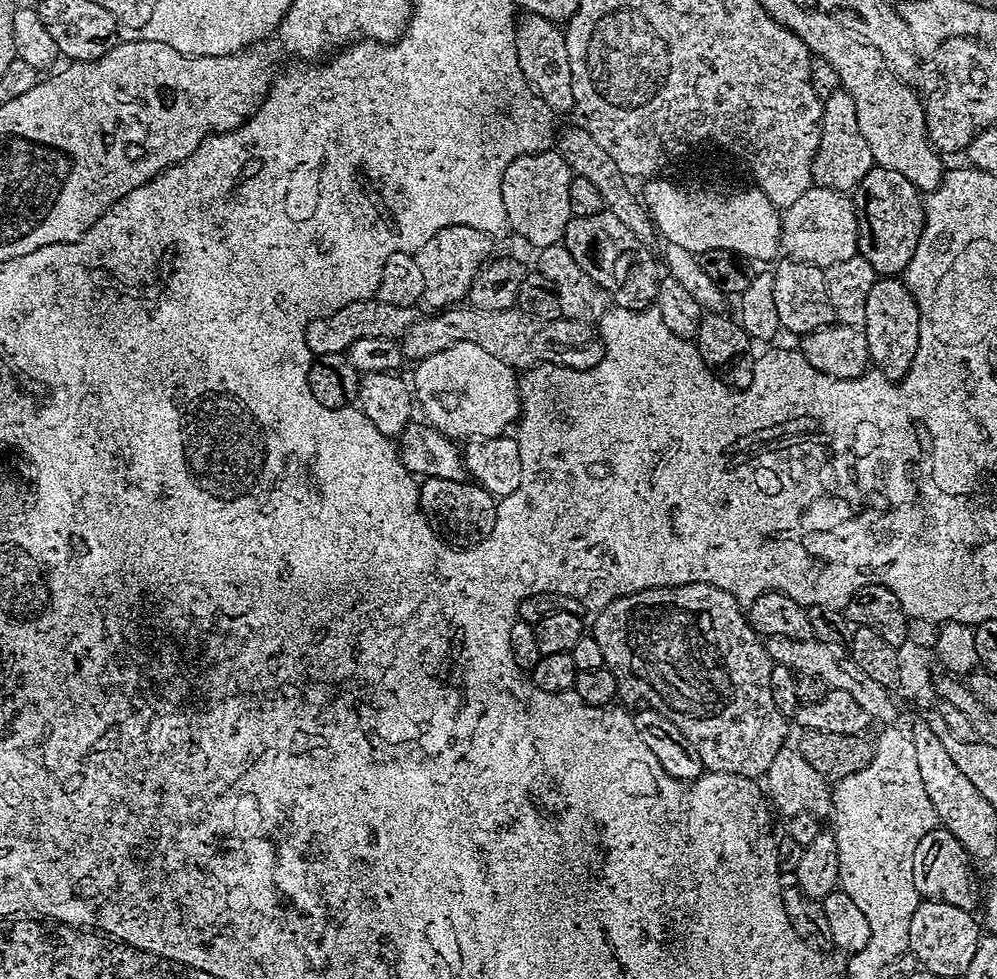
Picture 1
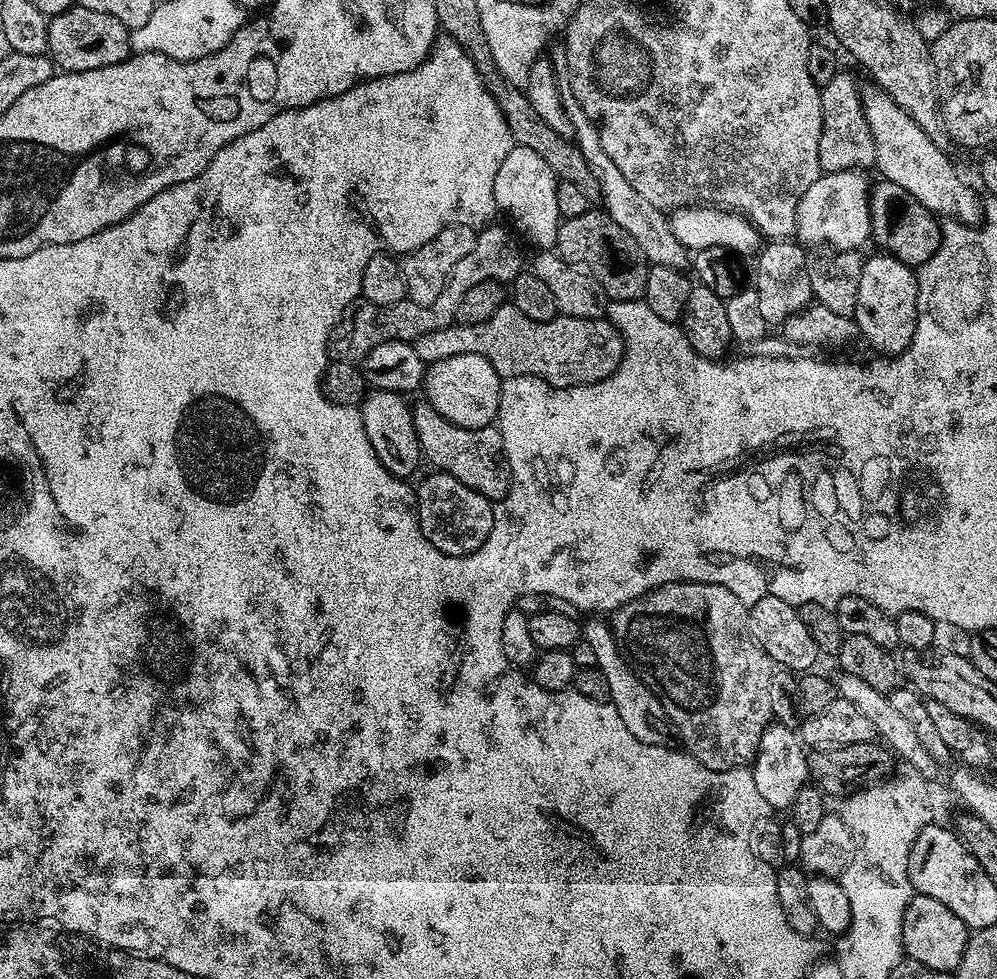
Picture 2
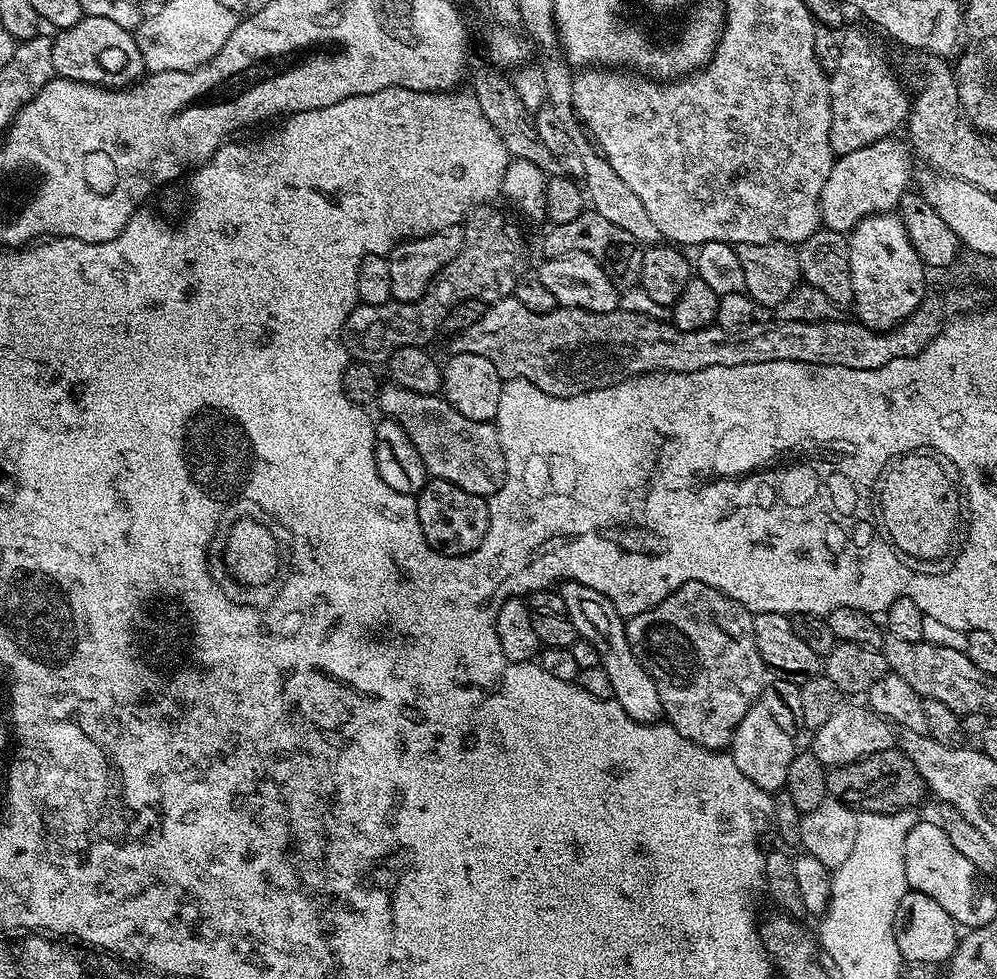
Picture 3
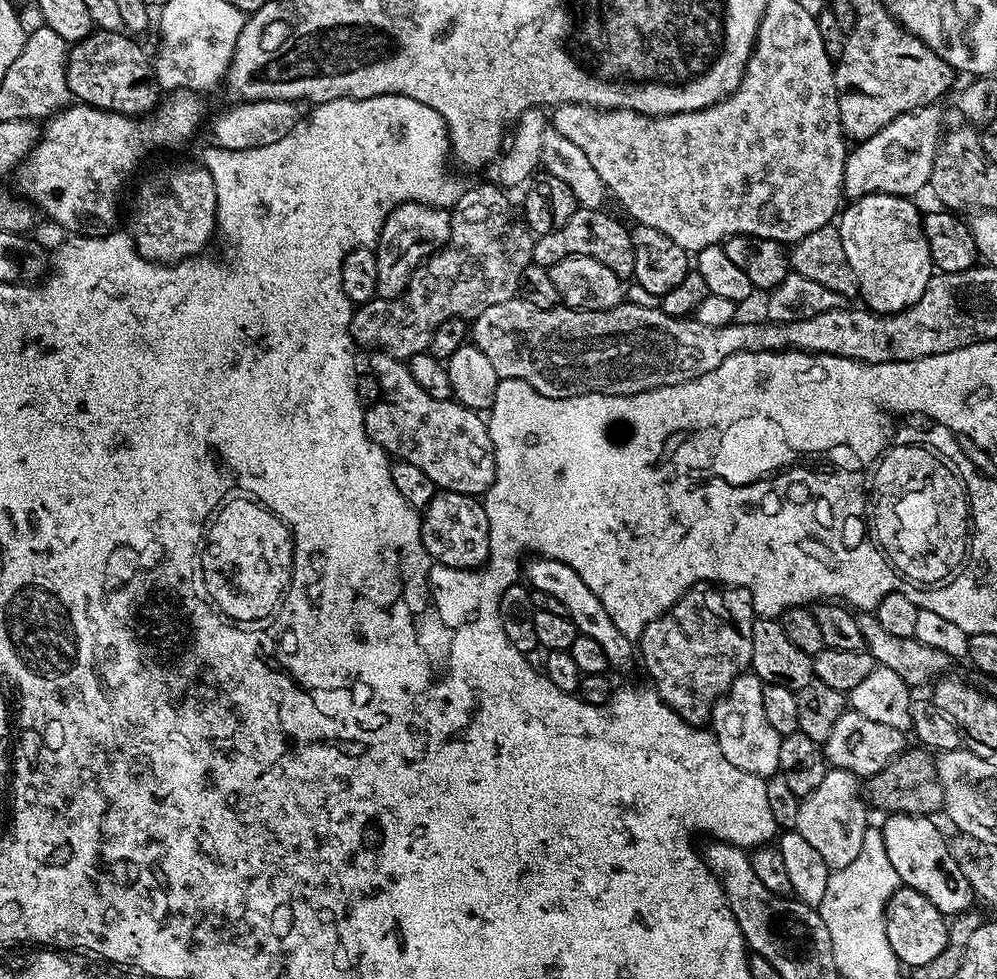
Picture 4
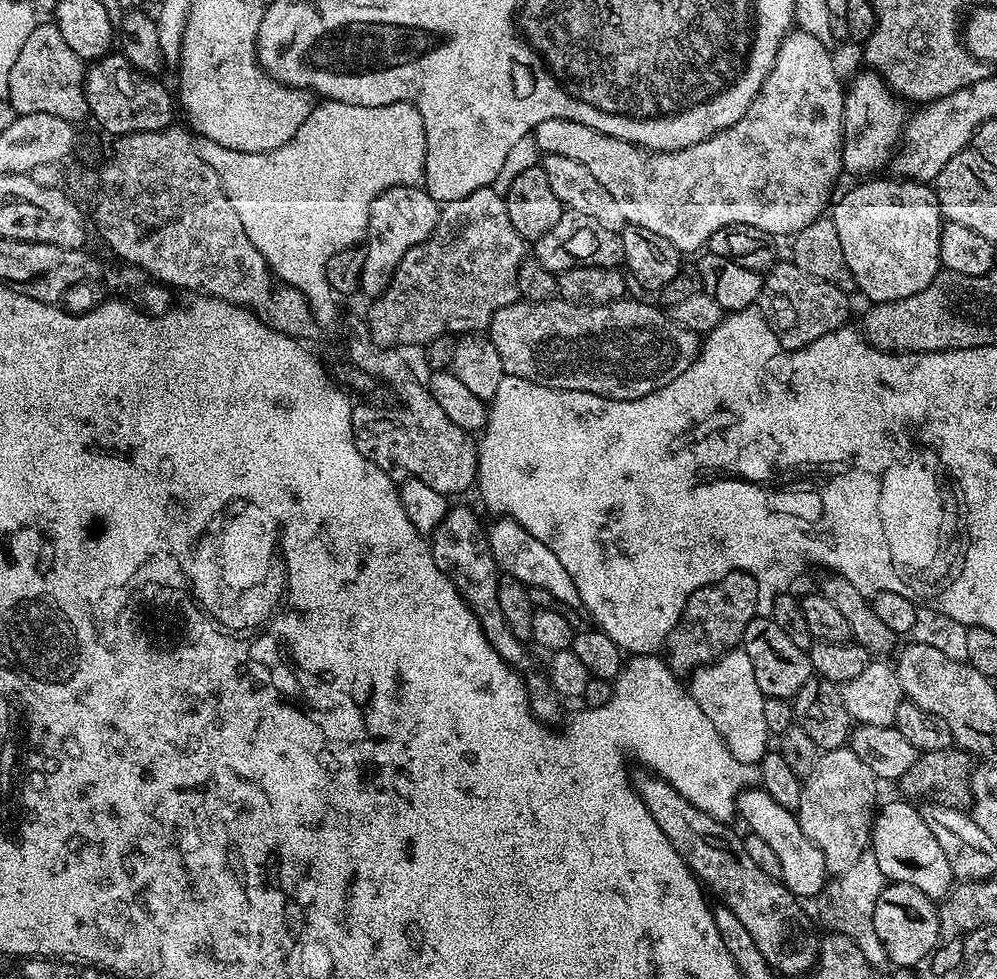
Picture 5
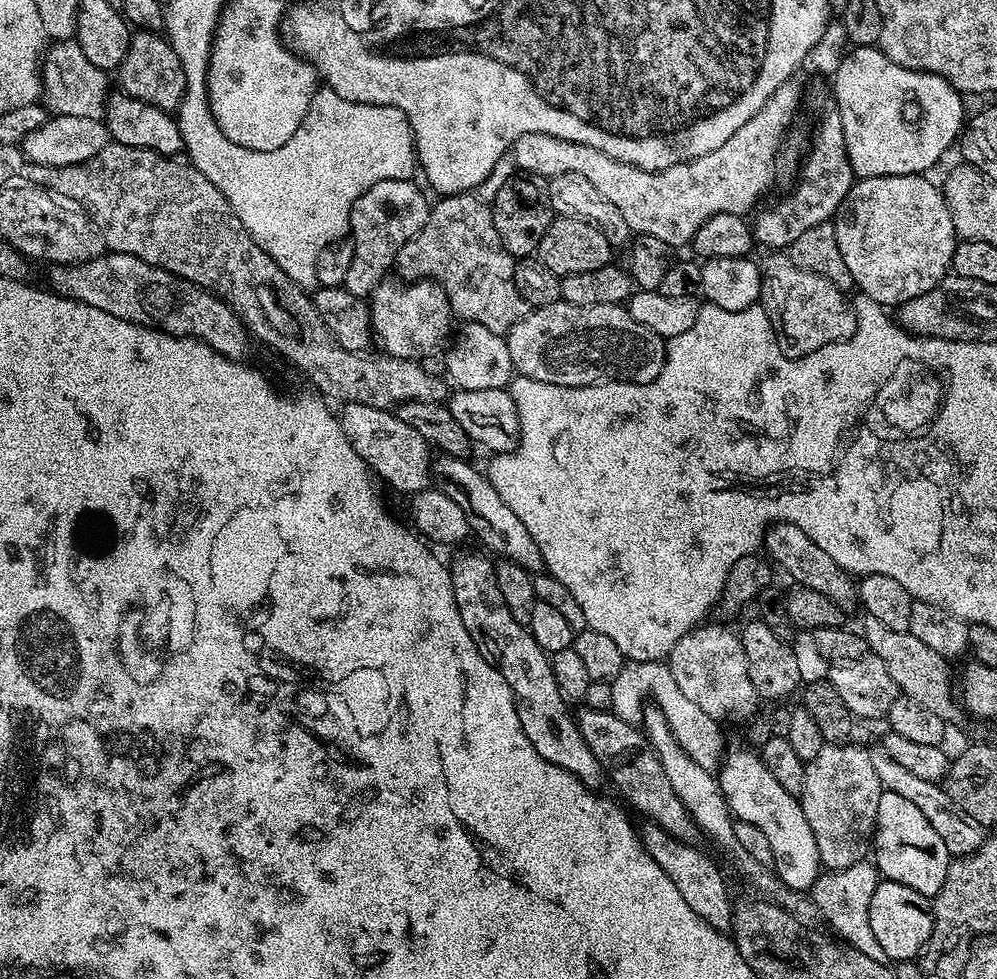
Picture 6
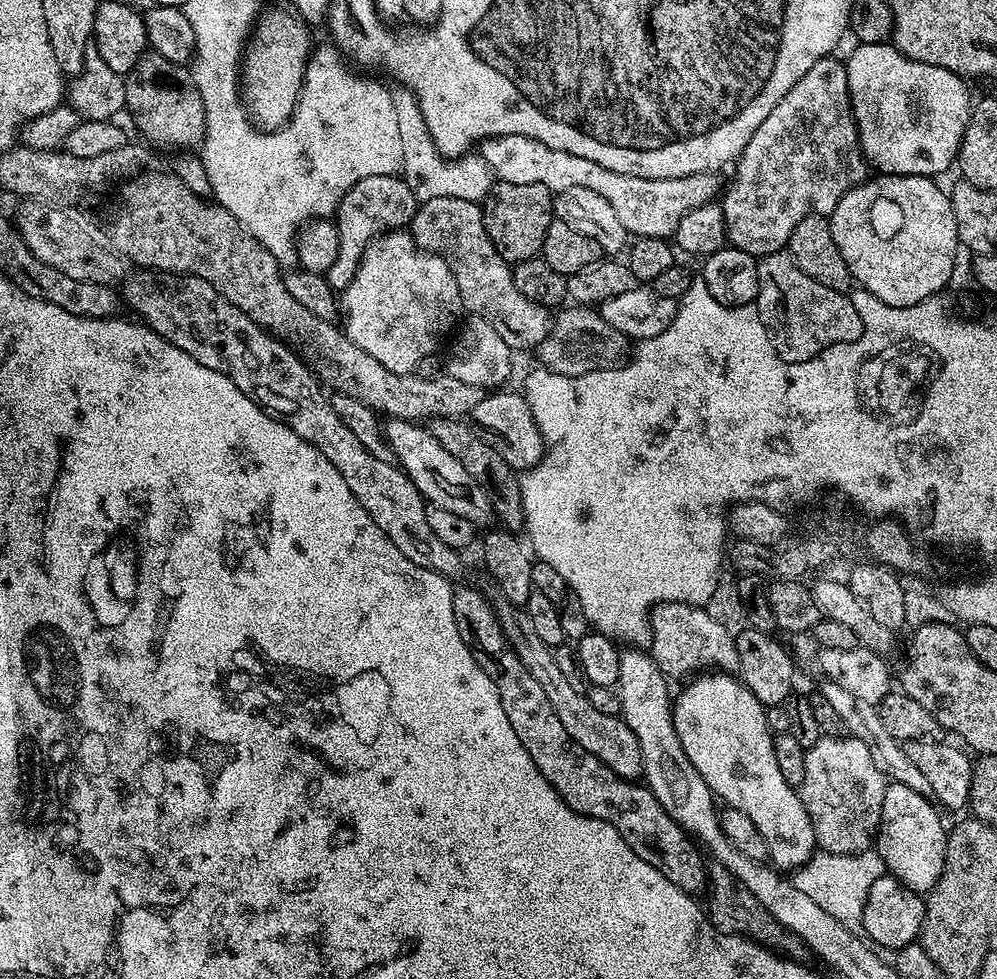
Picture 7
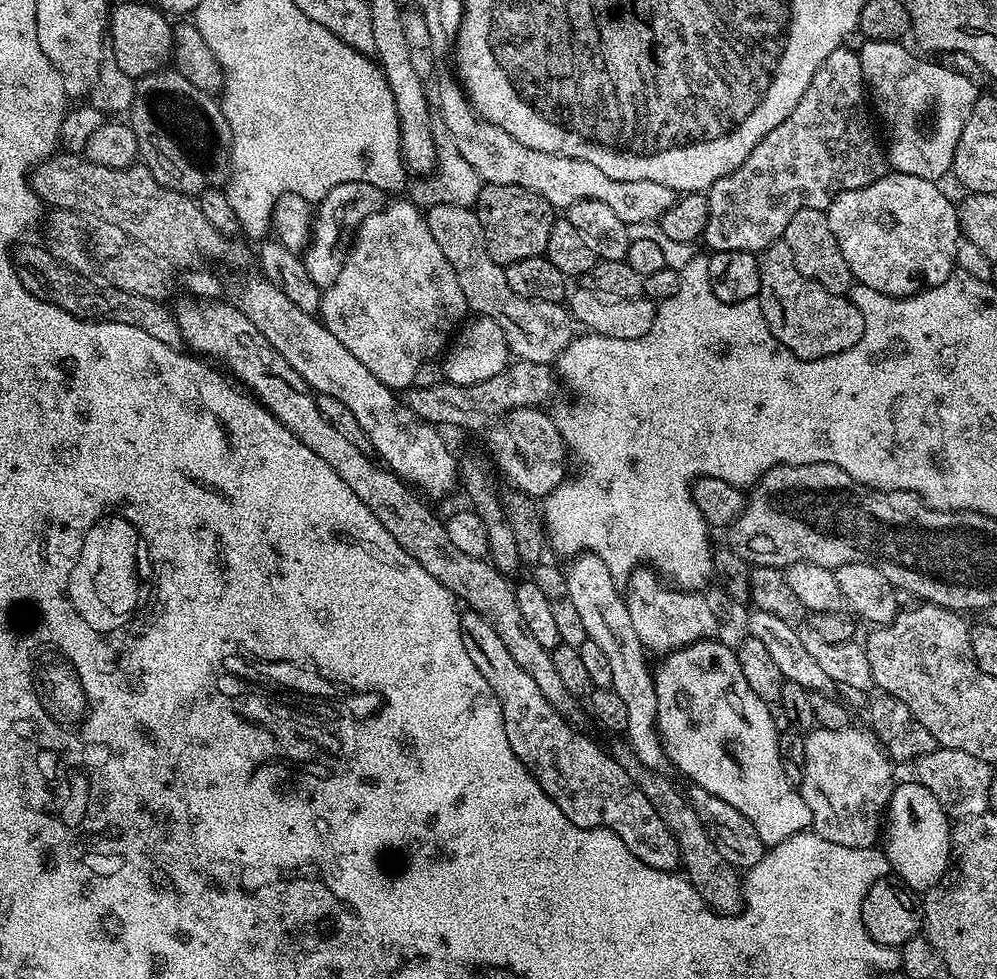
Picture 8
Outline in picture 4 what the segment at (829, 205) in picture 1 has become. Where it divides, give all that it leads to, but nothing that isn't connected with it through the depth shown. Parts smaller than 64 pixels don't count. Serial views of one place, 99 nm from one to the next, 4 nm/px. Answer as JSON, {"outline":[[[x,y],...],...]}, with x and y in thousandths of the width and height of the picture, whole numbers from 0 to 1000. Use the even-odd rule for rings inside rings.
{"outline":[[[942,105],[931,106],[928,110],[918,110],[915,114],[905,116],[893,125],[881,137],[862,144],[852,154],[847,171],[847,199],[852,205],[865,202],[869,198],[884,196],[885,198],[897,198],[898,200],[918,201],[918,196],[923,196],[932,191],[935,175],[937,174],[937,161],[939,154],[943,152],[945,136],[948,134],[947,114]]]}

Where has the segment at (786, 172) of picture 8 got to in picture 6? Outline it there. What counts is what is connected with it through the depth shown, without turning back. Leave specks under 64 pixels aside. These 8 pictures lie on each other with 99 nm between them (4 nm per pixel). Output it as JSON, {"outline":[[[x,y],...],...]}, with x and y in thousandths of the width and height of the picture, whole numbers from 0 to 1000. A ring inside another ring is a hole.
{"outline":[[[826,96],[818,102],[818,132],[814,135],[814,152],[802,172],[802,185],[791,200],[784,201],[771,212],[763,211],[757,218],[758,225],[753,226],[755,246],[759,250],[767,249],[770,255],[793,254],[796,243],[815,231],[831,228],[838,222],[856,187],[849,141],[845,141],[845,121],[841,121],[839,103],[834,97]]]}

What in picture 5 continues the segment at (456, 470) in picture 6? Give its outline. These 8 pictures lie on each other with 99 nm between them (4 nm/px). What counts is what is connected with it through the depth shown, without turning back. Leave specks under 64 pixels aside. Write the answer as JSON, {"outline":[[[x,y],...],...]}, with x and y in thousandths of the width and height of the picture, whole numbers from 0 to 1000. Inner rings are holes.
{"outline":[[[497,529],[494,535],[488,536],[487,542],[491,554],[491,566],[495,574],[499,577],[501,583],[507,588],[520,590],[530,602],[543,601],[552,607],[560,615],[569,619],[582,617],[580,599],[576,599],[576,590],[572,590],[572,585],[568,583],[568,578],[556,567],[556,562],[552,558],[547,558],[545,554],[540,554],[536,545],[532,545],[519,531],[513,529]]]}

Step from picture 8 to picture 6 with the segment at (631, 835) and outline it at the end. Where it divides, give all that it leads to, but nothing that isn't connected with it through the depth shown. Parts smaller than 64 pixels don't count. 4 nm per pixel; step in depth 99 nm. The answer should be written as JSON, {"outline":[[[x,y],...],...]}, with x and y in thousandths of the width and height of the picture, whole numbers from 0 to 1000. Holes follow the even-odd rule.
{"outline":[[[484,563],[481,564],[461,564],[451,575],[451,591],[459,627],[463,627],[463,635],[471,652],[489,677],[502,685],[504,693],[508,693],[508,701],[512,701],[516,709],[520,737],[524,737],[524,746],[528,754],[532,754],[536,766],[540,766],[548,778],[564,782],[564,787],[579,793],[590,805],[601,806],[604,785],[584,754],[578,731],[570,724],[573,723],[571,716],[560,705],[560,697],[556,697],[551,667],[536,656],[527,638],[516,635],[508,615],[504,615],[499,594],[495,594],[497,577]],[[647,841],[647,846],[641,847],[642,863],[660,880],[660,885],[676,901],[676,906],[680,908],[680,913],[684,913],[688,925],[700,934],[716,950],[729,953],[734,946],[734,924],[736,915],[730,912],[730,903],[726,900],[726,895],[722,892],[722,887],[702,867],[697,866],[697,861],[676,856],[668,848],[664,848],[658,842]]]}

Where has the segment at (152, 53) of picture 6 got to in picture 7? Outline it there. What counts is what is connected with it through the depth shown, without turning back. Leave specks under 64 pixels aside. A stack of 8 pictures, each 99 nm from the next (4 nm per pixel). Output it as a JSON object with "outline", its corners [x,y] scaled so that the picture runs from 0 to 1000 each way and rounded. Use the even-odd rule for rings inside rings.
{"outline":[[[145,55],[124,79],[124,91],[127,117],[136,122],[136,131],[149,143],[145,143],[149,148],[161,147],[176,153],[193,153],[204,148],[207,112],[203,108],[203,96],[199,96],[199,88],[186,66]]]}

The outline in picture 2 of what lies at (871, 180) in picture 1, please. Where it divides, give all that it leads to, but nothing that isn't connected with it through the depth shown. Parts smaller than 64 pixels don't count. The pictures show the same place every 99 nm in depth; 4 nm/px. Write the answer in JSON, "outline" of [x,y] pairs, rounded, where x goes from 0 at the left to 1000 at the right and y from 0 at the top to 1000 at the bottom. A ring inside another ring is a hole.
{"outline":[[[886,182],[880,183],[880,185],[880,188],[874,189],[871,202],[873,227],[875,228],[874,248],[876,250],[879,248],[883,252],[880,254],[884,258],[901,264],[916,276],[922,275],[923,271],[933,268],[933,264],[937,264],[937,259],[943,254],[944,226],[936,218],[931,217],[929,210],[925,210],[925,206],[921,206],[921,202],[917,202],[917,198],[909,198],[909,194],[905,194],[905,190],[897,190],[897,186]]]}

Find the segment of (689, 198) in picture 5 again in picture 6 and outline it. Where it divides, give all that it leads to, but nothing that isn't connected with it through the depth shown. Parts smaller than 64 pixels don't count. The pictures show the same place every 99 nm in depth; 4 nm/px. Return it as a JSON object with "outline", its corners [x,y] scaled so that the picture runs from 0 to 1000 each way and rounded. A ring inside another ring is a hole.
{"outline":[[[792,81],[780,88],[768,108],[764,108],[748,129],[740,129],[720,153],[674,168],[663,176],[649,176],[612,161],[612,157],[604,157],[604,153],[596,153],[596,149],[584,149],[543,135],[524,137],[524,141],[514,148],[512,159],[517,171],[526,178],[551,182],[560,178],[584,178],[604,202],[620,210],[620,219],[628,223],[631,235],[643,241],[664,243],[671,254],[678,255],[685,249],[686,252],[693,250],[700,231],[704,231],[708,223],[716,223],[716,219],[725,217],[741,221],[750,219],[750,216],[753,218],[773,194],[778,184],[778,158],[782,155],[782,146],[802,110],[802,90],[798,85],[797,81]]]}

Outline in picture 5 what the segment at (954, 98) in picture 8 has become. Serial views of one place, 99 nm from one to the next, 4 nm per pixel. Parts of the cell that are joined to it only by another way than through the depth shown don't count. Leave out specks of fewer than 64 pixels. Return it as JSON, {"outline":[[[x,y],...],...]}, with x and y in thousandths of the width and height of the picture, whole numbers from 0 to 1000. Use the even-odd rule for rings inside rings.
{"outline":[[[866,73],[861,75],[855,83],[850,83],[847,96],[846,175],[856,176],[859,182],[866,181],[868,178],[882,177],[879,175],[886,168],[888,171],[892,166],[897,152],[904,146],[909,126],[909,113],[907,114],[906,110],[908,107],[904,99],[891,89],[891,85],[880,74]]]}

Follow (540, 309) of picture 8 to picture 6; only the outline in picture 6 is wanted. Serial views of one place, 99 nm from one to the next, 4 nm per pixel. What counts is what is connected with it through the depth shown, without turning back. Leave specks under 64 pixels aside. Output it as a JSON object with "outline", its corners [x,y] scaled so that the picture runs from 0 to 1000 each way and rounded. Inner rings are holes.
{"outline":[[[477,198],[447,200],[438,205],[432,209],[425,234],[399,255],[396,277],[409,288],[432,286],[444,290],[454,324],[510,340],[526,323],[528,312],[520,292],[516,292],[518,266],[495,235],[492,211]]]}

